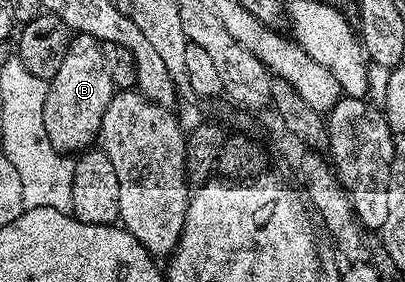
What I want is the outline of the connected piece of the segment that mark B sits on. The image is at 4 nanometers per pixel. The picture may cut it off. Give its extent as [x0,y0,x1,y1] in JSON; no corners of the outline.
[43,32,117,154]

